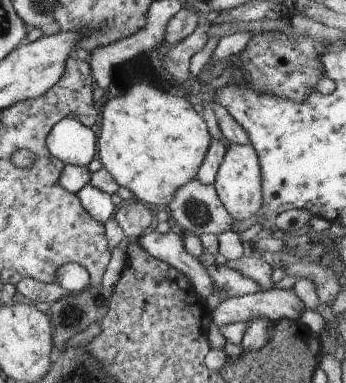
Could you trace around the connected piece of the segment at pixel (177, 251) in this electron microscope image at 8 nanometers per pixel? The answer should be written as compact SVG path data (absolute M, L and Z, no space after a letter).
M153 230L148 235L140 235L137 242L154 258L166 262L168 266L186 276L194 291L202 299L206 299L214 291L213 282L206 266L185 251L182 240L180 234L169 231L162 234Z

